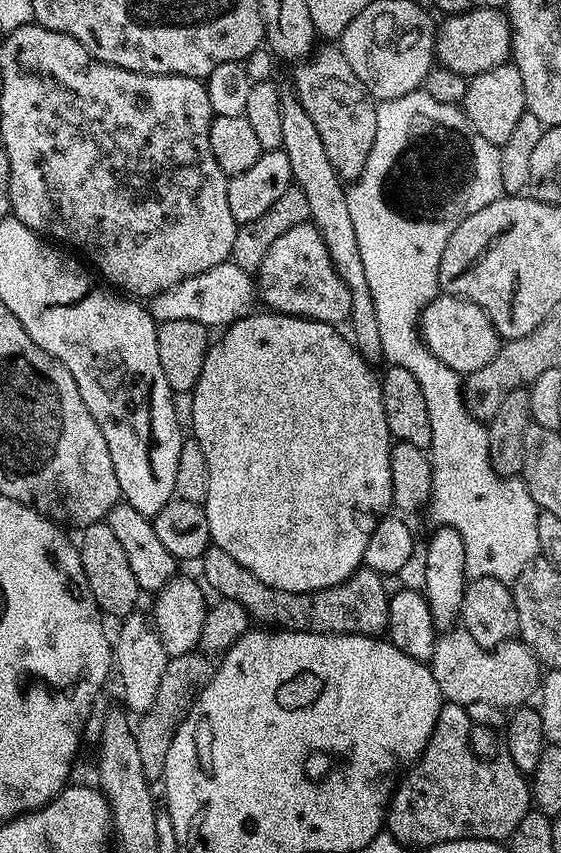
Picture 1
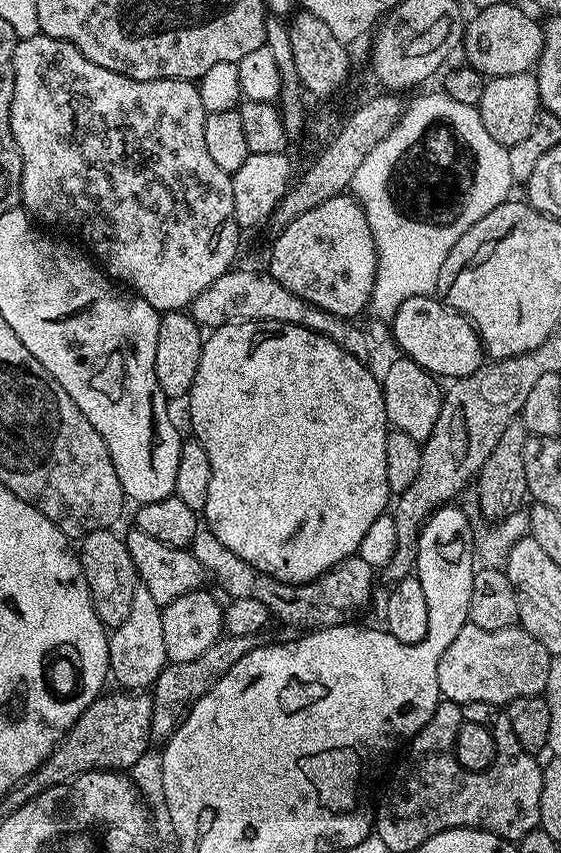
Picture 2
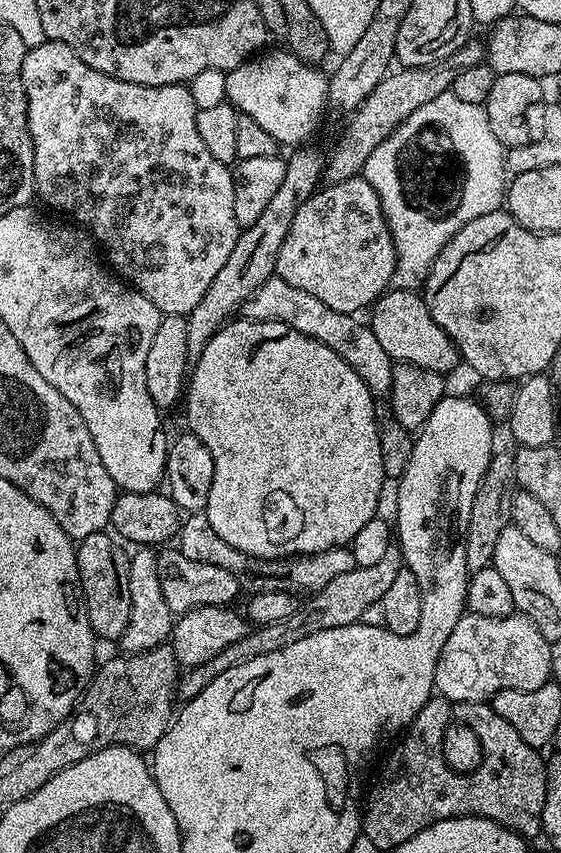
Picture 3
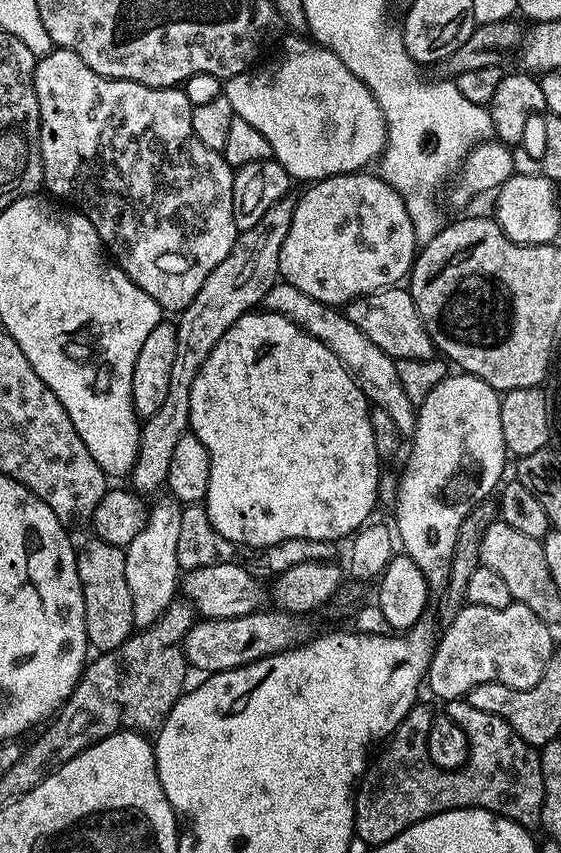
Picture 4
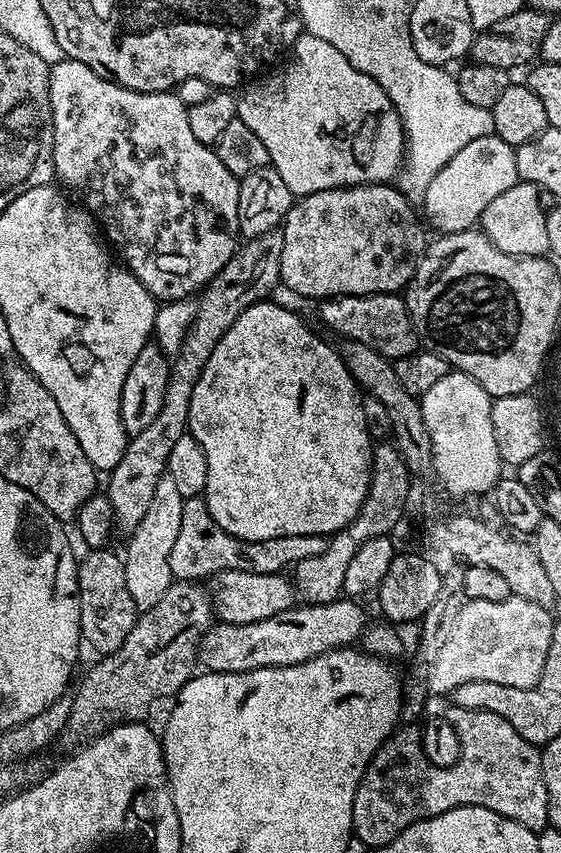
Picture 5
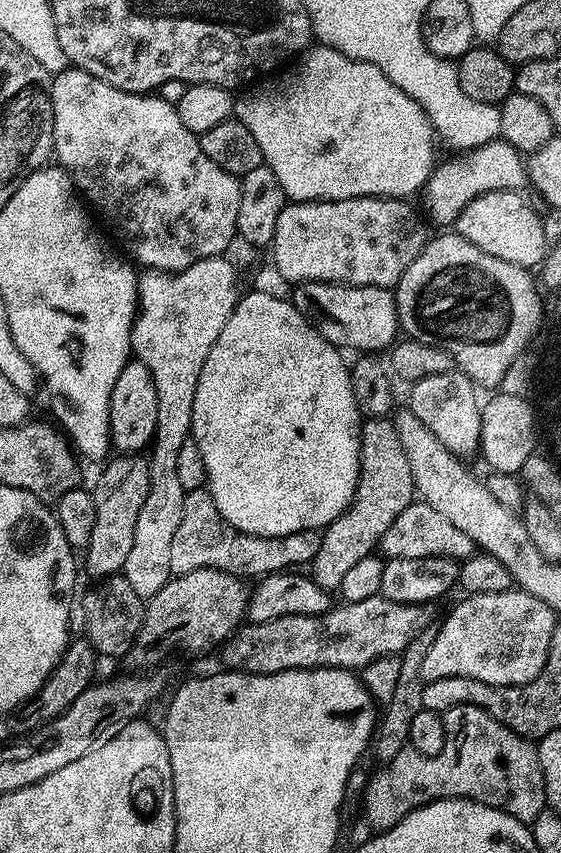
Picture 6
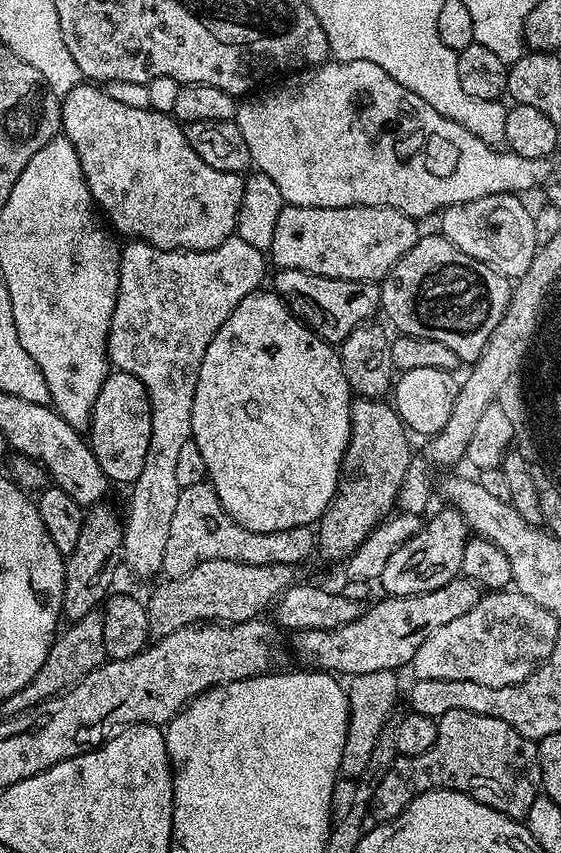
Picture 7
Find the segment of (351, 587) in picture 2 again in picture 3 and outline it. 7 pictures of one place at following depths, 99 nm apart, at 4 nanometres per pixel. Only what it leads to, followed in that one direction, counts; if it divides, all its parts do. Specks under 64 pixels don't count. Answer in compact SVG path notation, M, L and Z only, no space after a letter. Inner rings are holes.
M207 511L194 512L183 517L178 529L178 550L186 554L194 562L210 562L210 566L222 566L222 570L232 574L240 583L245 593L253 592L282 592L285 594L311 594L320 592L334 578L354 570L357 566L354 562L354 554L351 547L331 548L325 552L319 552L316 556L293 556L283 560L257 560L254 556L248 556L244 552L234 550L230 542L225 542L214 534L214 526L210 526Z

